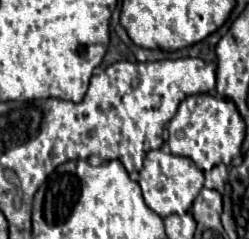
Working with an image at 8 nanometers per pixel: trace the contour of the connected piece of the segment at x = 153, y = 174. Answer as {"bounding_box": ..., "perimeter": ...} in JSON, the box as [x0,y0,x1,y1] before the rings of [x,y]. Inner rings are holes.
{"bounding_box":[138,150,204,218],"perimeter":[[[150,150],[144,158],[144,168],[140,170],[140,180],[138,180],[144,202],[148,204],[150,210],[154,210],[160,218],[166,218],[168,214],[184,214],[192,206],[194,198],[204,186],[204,172],[184,156],[174,156],[166,150]]]}

